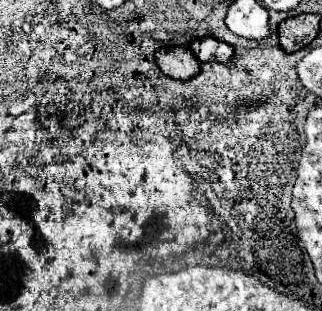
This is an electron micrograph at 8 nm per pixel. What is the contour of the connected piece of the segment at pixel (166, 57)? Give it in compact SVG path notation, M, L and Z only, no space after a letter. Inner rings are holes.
M184 46L160 48L154 54L154 60L156 60L156 66L162 70L162 74L174 80L188 80L200 72L200 64L196 56L192 56L190 48L184 48Z

